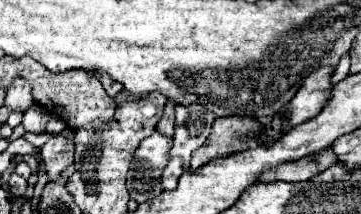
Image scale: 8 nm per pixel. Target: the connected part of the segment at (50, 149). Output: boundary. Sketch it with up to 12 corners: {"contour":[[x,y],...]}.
{"contour":[[54,136],[42,146],[46,174],[56,180],[74,162],[74,144]]}

